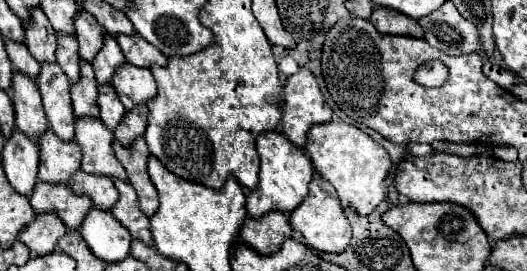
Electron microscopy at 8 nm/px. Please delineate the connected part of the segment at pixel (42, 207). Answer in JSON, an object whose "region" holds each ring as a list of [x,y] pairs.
{"region":[[[38,182],[34,186],[30,204],[38,214],[56,212],[68,228],[76,228],[76,230],[80,228],[84,216],[92,208],[92,200],[88,196],[74,194],[70,186],[48,184],[48,182]]]}

